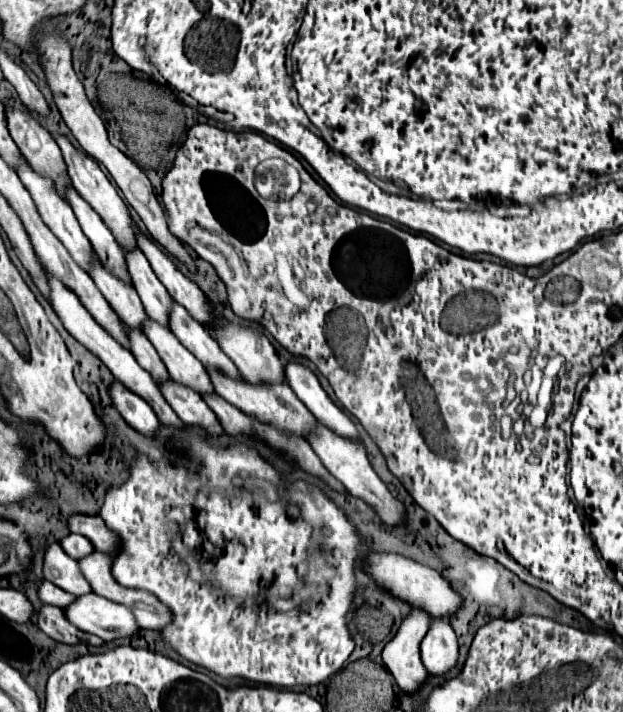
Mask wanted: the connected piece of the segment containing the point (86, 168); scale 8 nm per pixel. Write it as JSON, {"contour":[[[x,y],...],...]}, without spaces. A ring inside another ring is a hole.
{"contour":[[[54,132],[52,134],[56,144],[60,146],[62,150],[62,156],[64,156],[64,162],[66,162],[66,170],[68,170],[68,176],[72,180],[72,186],[78,190],[78,194],[82,194],[82,198],[86,198],[86,202],[90,202],[90,206],[94,206],[94,210],[98,210],[98,214],[102,214],[102,220],[106,222],[106,226],[110,226],[114,238],[124,244],[126,248],[132,248],[136,246],[134,242],[134,234],[132,234],[132,218],[128,214],[128,208],[124,204],[124,200],[118,196],[116,188],[110,184],[108,176],[102,172],[102,168],[98,166],[98,162],[94,158],[90,158],[84,150],[78,150],[70,144],[70,140],[60,134],[60,132]]]}

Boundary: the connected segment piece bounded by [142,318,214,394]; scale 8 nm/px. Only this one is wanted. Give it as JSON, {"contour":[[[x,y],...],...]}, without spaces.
{"contour":[[[146,318],[142,324],[142,330],[146,338],[156,346],[156,352],[166,364],[170,378],[174,378],[176,382],[186,382],[192,390],[198,390],[200,394],[202,390],[214,390],[210,386],[210,378],[202,362],[190,350],[186,350],[178,342],[178,338],[174,338],[168,326],[162,326],[160,322]]]}

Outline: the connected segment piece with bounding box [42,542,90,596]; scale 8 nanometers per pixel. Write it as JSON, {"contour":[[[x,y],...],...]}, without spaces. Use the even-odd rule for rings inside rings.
{"contour":[[[56,542],[46,546],[42,572],[44,572],[46,580],[50,580],[58,588],[62,588],[74,596],[82,596],[82,594],[90,592],[90,584],[78,570],[78,562],[74,558],[70,558],[62,550],[62,546]]]}

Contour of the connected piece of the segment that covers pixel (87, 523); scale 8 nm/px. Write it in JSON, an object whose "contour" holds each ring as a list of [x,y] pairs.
{"contour":[[[70,514],[68,528],[70,532],[86,536],[94,544],[94,550],[98,552],[106,552],[110,550],[110,546],[114,546],[114,534],[110,534],[110,530],[106,530],[106,524],[102,524],[102,520],[96,516]]]}

